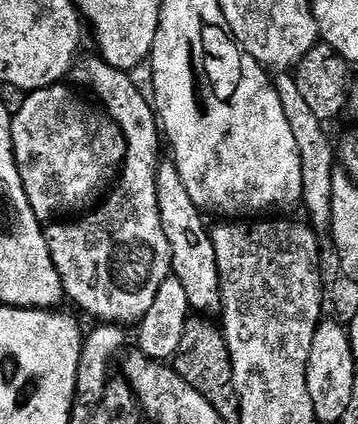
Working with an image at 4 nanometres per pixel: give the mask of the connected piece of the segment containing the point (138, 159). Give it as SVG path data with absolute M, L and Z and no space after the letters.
M99 56L83 58L81 57L74 66L74 78L76 74L77 82L75 85L85 86L96 93L95 101L115 120L123 132L128 151L114 189L103 199L104 207L102 202L99 208L77 217L80 218L77 222L68 222L65 226L49 225L44 230L44 239L50 250L54 268L64 286L65 295L69 299L73 298L86 313L93 314L101 323L136 324L146 316L154 304L159 286L172 274L172 249L166 240L166 232L162 232L162 216L158 212L156 187L156 168L162 161L162 131L153 103L149 99L147 102L143 92L132 83L131 73L114 68Z

